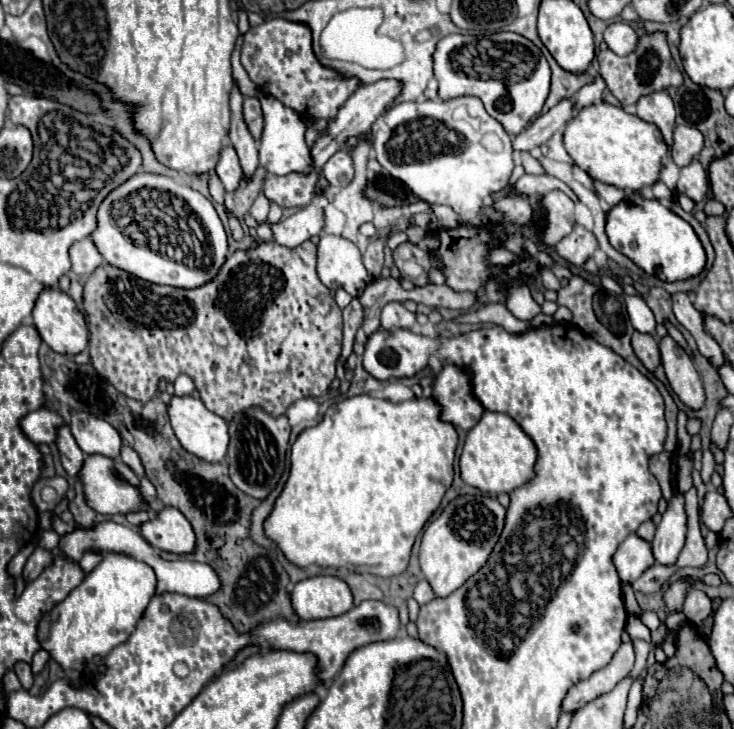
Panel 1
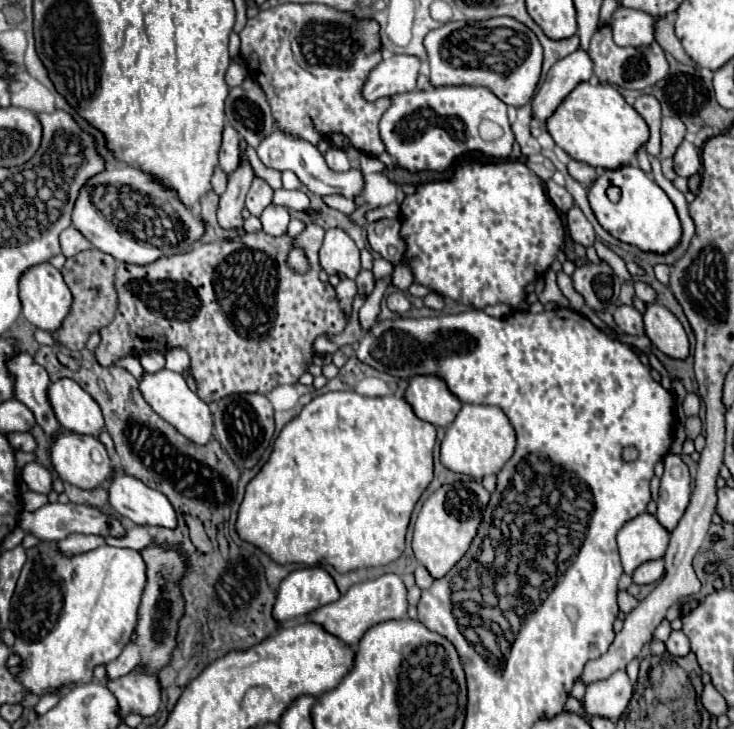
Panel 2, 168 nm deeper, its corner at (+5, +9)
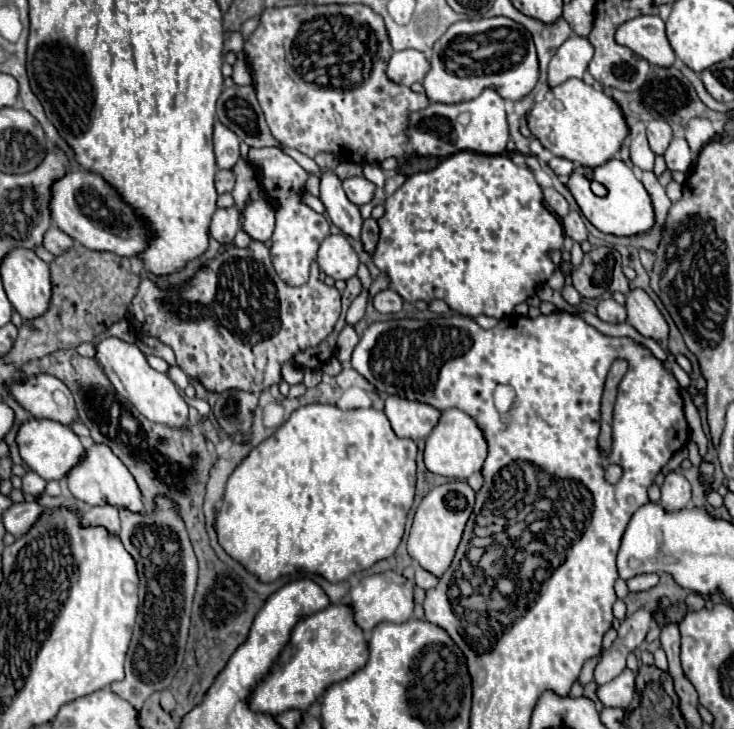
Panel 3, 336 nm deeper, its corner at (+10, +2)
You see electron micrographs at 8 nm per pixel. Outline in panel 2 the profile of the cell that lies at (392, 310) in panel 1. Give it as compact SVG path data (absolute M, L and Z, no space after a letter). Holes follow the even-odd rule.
M393 291L393 293L389 293L387 295L387 307L391 309L391 311L395 311L395 313L407 313L409 311L409 307L411 307L411 303L409 303L409 299L403 295L403 293L399 293L399 291Z

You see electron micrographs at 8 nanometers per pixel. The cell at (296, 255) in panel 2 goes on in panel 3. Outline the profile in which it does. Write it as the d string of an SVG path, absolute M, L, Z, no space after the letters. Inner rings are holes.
M278 148L250 150L252 164L260 166L260 182L266 198L276 206L276 230L272 236L272 262L276 274L290 286L302 286L310 274L310 262L316 258L320 242L330 234L330 224L322 214L300 202L308 172Z

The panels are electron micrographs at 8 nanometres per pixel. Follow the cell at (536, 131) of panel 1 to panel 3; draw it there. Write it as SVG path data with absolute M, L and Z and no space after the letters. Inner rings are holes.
M572 34L554 54L548 66L548 86L560 86L568 78L582 78L592 60L594 48L586 38Z

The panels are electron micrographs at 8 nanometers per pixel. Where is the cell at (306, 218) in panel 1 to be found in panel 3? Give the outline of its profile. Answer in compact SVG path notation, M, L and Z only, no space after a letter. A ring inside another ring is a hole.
M256 200L250 206L244 206L244 224L242 228L258 242L268 242L274 234L276 212L266 200Z

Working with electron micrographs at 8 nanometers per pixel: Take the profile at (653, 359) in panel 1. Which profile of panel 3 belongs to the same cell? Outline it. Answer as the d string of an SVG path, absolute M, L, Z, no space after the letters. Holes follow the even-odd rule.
M612 298L610 300L600 300L598 318L604 320L604 322L610 322L610 324L626 322L626 308L620 306L618 302L614 302Z

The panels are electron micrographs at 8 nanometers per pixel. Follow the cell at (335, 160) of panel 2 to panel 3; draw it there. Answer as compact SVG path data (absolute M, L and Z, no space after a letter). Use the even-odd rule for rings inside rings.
M322 168L320 174L320 200L332 220L334 226L338 226L346 236L360 238L360 228L362 228L362 216L358 212L358 206L354 206L344 190L342 190L342 180L336 176L332 168Z

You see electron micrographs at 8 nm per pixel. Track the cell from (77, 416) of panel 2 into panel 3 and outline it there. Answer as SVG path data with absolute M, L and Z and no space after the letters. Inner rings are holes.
M50 374L30 376L26 382L14 380L8 386L12 396L38 420L46 418L64 426L80 420L68 386Z

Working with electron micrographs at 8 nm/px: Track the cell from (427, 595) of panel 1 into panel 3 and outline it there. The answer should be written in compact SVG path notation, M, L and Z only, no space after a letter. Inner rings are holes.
M416 566L414 584L416 584L418 588L424 588L424 590L428 590L428 588L434 588L434 586L438 584L438 578L436 578L436 576L432 576L430 572L426 572L422 566Z

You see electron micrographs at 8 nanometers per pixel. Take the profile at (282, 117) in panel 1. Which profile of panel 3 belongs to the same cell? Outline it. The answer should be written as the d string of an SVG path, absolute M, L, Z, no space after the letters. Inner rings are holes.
M352 176L352 178L346 178L342 182L342 187L346 193L348 200L356 206L362 206L366 202L372 200L372 194L374 194L374 184L368 182L366 178L362 176Z

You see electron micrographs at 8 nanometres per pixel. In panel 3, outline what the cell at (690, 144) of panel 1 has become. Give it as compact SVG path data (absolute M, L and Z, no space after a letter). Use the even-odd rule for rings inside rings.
M662 120L648 122L648 142L650 142L652 152L662 156L672 142L672 128Z

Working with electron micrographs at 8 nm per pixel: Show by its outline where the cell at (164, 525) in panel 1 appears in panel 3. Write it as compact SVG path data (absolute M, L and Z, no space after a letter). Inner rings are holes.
M94 444L90 450L86 450L86 458L68 474L68 488L70 492L80 500L90 506L116 506L116 508L126 508L134 514L144 512L144 502L142 502L142 492L138 490L138 484L134 476L128 472L128 468L122 464L122 460L102 444Z

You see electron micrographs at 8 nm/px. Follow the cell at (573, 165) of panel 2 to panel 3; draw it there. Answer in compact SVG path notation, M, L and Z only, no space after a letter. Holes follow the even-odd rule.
M552 158L552 160L548 162L548 166L550 166L560 178L570 178L570 174L574 172L574 164L572 164L570 160L566 160L566 158Z

